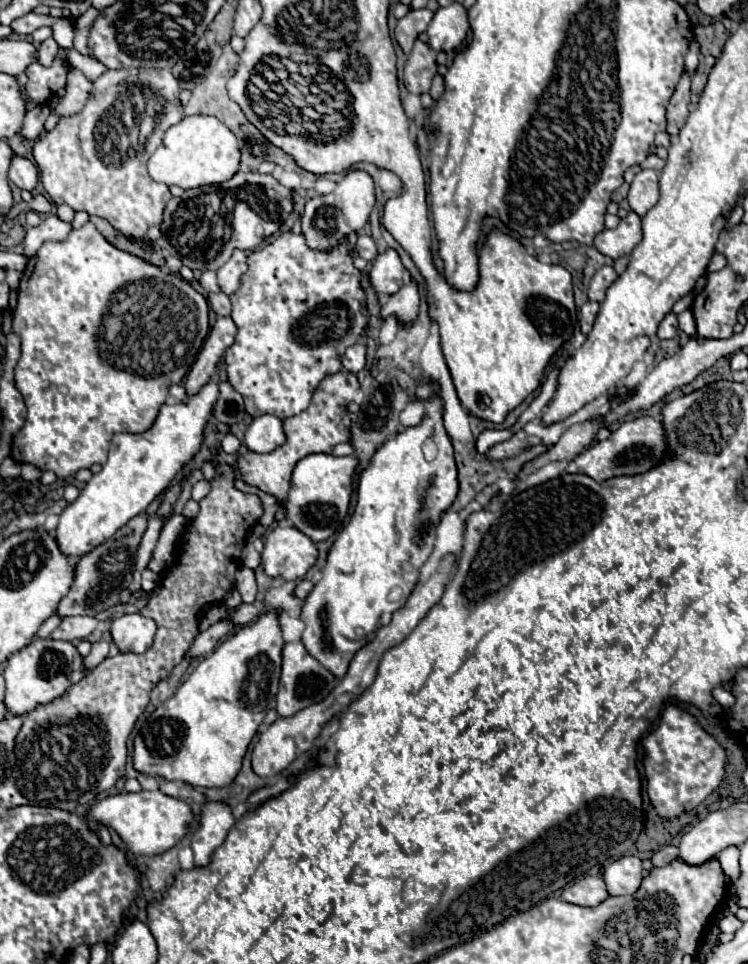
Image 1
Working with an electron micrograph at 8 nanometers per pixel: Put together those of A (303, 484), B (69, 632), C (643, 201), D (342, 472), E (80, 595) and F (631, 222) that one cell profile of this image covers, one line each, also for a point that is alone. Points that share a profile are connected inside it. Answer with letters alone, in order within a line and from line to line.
A D
B
C
E
F

